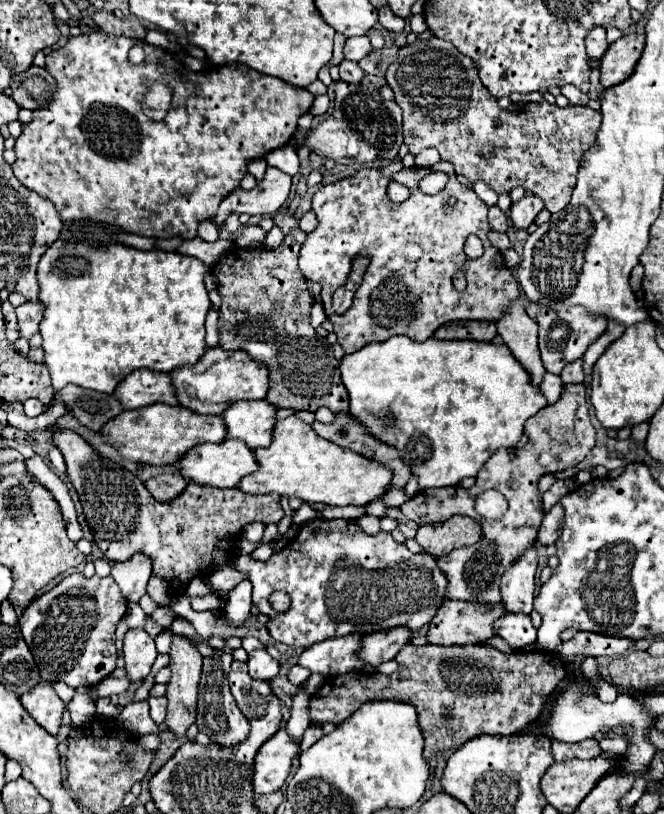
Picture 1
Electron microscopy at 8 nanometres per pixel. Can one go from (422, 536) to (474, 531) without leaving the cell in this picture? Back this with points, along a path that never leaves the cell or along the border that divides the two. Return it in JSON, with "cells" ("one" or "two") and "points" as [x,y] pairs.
{"cells":"one","points":[[448,533]]}

